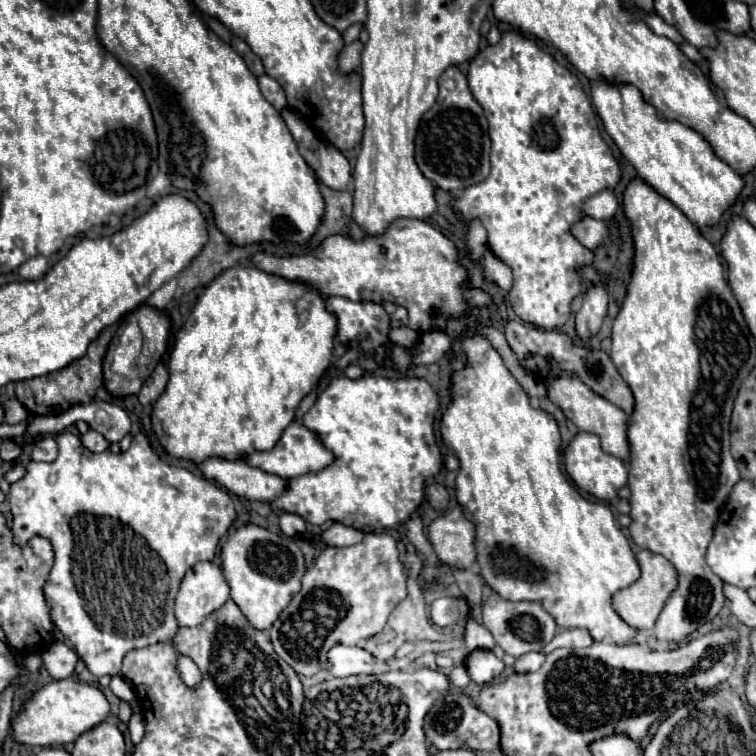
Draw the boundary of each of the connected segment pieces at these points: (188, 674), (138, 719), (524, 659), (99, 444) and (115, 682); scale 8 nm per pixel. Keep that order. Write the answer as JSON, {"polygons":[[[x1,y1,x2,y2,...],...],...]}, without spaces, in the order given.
{"polygons":[[[180,657,178,659,178,673,182,675,184,683,190,685,190,687,196,687,200,683,200,671,190,657]],[[134,713,130,723,128,723,128,729,130,729,132,743,140,743,144,737,144,717,140,713]],[[526,653,526,655,516,659,514,671,518,671,518,673,538,671,538,667,542,667,542,663,544,663,544,655,542,653]],[[92,429,82,435,82,445,90,451,106,451,110,447,110,443,98,431,92,431]],[[114,675,114,677,112,677,110,689,112,689,112,693,114,693,116,697,120,697,120,699,124,699,124,701,128,701,128,703,134,699,132,685,130,685,130,681,124,679,122,675]]]}

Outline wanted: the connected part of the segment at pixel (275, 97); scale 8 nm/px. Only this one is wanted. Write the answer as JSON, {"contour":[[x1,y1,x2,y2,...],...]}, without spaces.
{"contour":[[260,75,260,77,258,77,258,83,260,83,260,91,262,91,262,95,266,97,266,101,270,101,278,111,280,111,282,107,286,107,284,91,282,91,282,87,280,87,272,77]]}

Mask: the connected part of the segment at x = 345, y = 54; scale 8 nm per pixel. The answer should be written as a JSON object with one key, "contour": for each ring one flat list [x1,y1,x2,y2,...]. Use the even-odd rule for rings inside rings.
{"contour":[[354,41,350,45,344,45,340,55,338,55,338,71,340,73,350,73,360,67,360,55,362,55,362,43]]}

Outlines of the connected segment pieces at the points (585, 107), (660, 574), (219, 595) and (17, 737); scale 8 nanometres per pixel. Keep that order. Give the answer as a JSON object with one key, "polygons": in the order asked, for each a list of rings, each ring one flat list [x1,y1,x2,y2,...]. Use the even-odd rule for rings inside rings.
{"polygons":[[[514,31,502,33,502,39,500,39,498,45,492,45,492,47,482,49,482,51,470,61,466,79,468,79,468,87,470,87,474,99,482,105,484,115,486,115,486,119,488,119,488,127,490,127,490,129,488,129,488,135,490,135,490,141,492,141,492,151,490,151,492,169,490,169,490,175,488,175,484,181,466,187,466,189,462,191,460,197,452,199,452,201,450,201,450,207,452,207,456,213,460,213,464,221,472,221,472,219,478,217,480,223,484,225,484,229,488,231,488,247,490,247,490,251,492,251,498,259,502,259,502,261,512,269,514,285,512,285,510,293,508,293,508,299,510,299,510,305,512,305,514,313,516,313,522,321,532,323,532,325,538,327,538,329,546,329,546,331,548,331,548,329,558,329,558,327,562,327,562,325,568,321,570,311,572,311,572,309,570,309,572,299,580,293,582,277,580,277,578,267,592,265,592,259,594,259,594,253,592,253,590,249,586,249,586,247,572,235,572,225,584,217,584,213,582,213,582,203,584,203,588,197,600,193,602,189,614,189,614,187,620,183,620,179,622,179,622,169,620,169,618,161,614,159,610,147,606,145,606,141,604,141,602,135,600,135,596,113,594,113,592,103,590,103,588,95,584,93,584,89,582,89,578,77,572,75,566,67,558,65,558,63,554,61,554,57,548,55,546,51,542,51,532,39,522,37,522,35,514,33]],[[640,551,636,555,636,559,638,559,642,573,630,587,624,587,618,593,614,593,612,607,620,615,622,621,626,621,632,629,642,633,642,631,650,631,654,627,666,599,670,597,670,591,674,591,674,587,678,585,678,575,676,575,674,567,670,567,670,563,662,555,654,555,652,551]],[[196,563,190,571,186,571,176,603,174,613,180,627,196,627,230,599,230,587,224,581,220,567,212,563]],[[66,677,60,681,50,681,40,687,16,713,12,727,12,739,24,745,36,747,62,747,66,743,76,741,84,731,108,719,110,703,102,695,100,689,92,685,84,685,74,677]]]}

